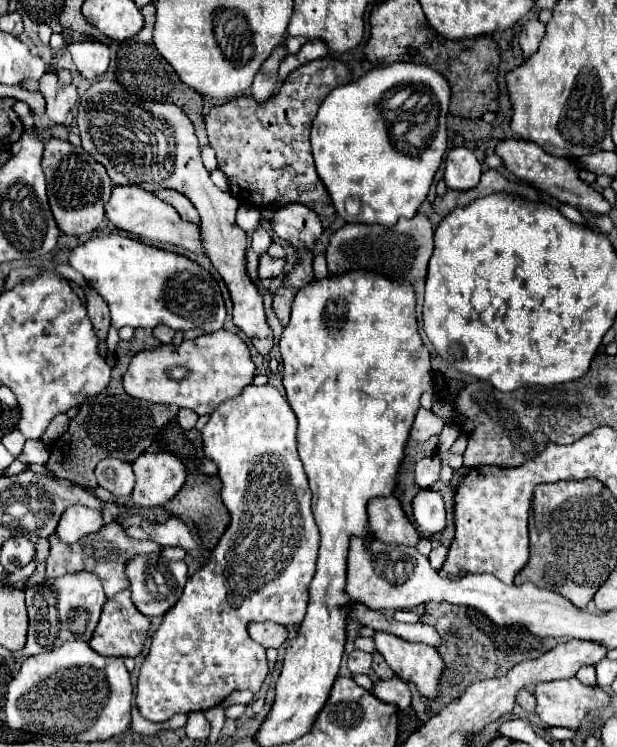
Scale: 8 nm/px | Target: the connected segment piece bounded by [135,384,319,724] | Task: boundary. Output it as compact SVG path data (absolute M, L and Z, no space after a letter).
M247 386L237 398L223 402L209 418L209 422L203 428L203 454L219 468L219 478L221 478L221 500L225 504L225 508L229 510L231 522L229 528L225 530L225 534L221 536L219 544L215 546L215 550L211 552L209 560L193 574L189 576L181 600L163 616L161 626L157 628L157 632L151 638L151 648L149 654L143 660L139 678L137 678L137 698L135 704L141 712L143 718L151 720L151 722L167 722L171 720L175 714L189 714L189 712L199 712L199 710L209 710L211 706L219 706L231 692L235 690L251 690L251 692L259 692L267 674L269 674L269 666L267 666L267 658L265 658L265 648L255 644L249 634L247 634L247 622L251 620L273 620L279 624L299 624L305 618L305 610L307 610L307 602L309 602L309 582L315 574L315 560L317 560L317 550L319 550L319 530L317 524L313 520L311 514L311 492L307 486L307 476L303 470L303 464L297 456L297 446L295 446L295 432L297 432L297 418L289 406L289 402L281 396L281 392L271 386Z

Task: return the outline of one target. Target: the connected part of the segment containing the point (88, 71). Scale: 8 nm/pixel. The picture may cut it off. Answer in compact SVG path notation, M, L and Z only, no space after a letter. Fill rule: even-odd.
M75 42L67 46L73 54L73 62L77 70L89 78L95 80L107 72L109 66L109 46L101 42Z

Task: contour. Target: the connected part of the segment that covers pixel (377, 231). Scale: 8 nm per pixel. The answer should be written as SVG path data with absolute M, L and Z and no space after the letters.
M419 212L409 220L399 220L395 226L345 224L331 236L325 248L325 258L331 276L353 270L369 270L379 272L391 280L415 284L417 280L427 276L431 252L433 252L433 224L429 216Z

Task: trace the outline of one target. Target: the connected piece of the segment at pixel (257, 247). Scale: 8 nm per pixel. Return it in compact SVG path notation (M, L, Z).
M257 228L255 230L255 234L251 236L251 248L261 256L261 254L265 254L267 250L269 250L269 246L273 244L273 240L271 240L271 236L267 234L267 230L265 228Z

